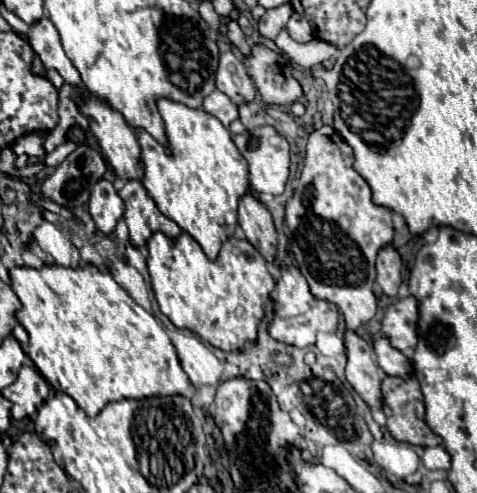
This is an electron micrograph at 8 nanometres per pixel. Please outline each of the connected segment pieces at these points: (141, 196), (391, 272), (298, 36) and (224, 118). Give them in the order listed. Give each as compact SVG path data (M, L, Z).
M126 181L124 189L120 191L122 201L126 203L124 221L130 229L130 243L134 247L146 245L152 233L162 231L166 237L176 239L182 229L168 217L164 217L152 197L146 193L140 181Z
M392 243L384 245L376 257L376 283L388 297L398 295L398 287L402 283L400 269L402 269L402 259L398 251L394 249Z
M292 13L286 29L288 29L290 37L296 39L296 41L300 41L300 43L306 43L306 41L312 39L312 29L310 29L308 21L304 17L300 17L298 13Z
M214 91L204 99L204 111L214 115L224 127L238 119L238 107L222 91Z

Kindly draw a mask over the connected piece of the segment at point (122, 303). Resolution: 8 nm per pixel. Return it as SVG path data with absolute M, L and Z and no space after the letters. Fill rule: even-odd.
M44 265L42 269L14 267L10 271L12 289L18 295L22 309L16 313L20 325L30 335L28 357L42 373L42 377L56 389L70 395L88 417L96 417L106 403L120 399L144 397L172 397L184 395L190 379L184 373L176 347L166 329L114 281L108 271L94 265L86 267L60 267Z

